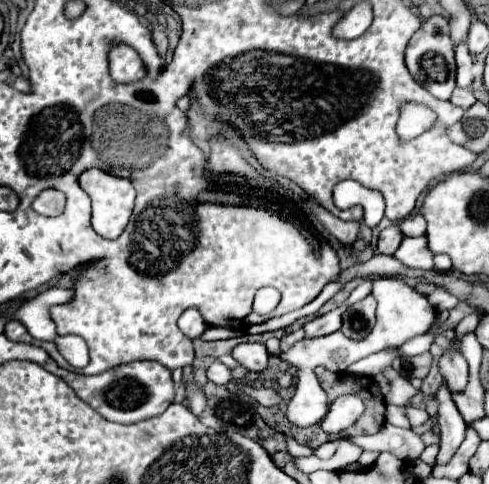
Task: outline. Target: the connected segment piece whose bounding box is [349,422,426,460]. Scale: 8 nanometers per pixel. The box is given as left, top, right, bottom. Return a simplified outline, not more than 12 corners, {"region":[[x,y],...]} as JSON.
{"region":[[384,422],[374,436],[349,440],[364,450],[388,450],[416,460],[426,448],[418,434]]}

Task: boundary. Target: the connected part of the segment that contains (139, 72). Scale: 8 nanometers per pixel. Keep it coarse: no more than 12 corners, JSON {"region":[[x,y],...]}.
{"region":[[124,44],[110,50],[110,74],[116,82],[144,78],[138,54]]}

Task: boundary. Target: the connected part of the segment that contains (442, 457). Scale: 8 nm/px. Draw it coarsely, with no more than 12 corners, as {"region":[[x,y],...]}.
{"region":[[446,384],[440,400],[440,452],[436,466],[448,464],[464,440],[466,422]]}

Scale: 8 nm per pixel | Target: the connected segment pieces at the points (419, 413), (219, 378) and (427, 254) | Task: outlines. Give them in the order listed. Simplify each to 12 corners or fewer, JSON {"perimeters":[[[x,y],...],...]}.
{"perimeters":[[[406,408],[412,426],[428,422],[428,412],[422,408]],[[214,362],[206,376],[214,384],[228,384],[232,380],[230,368]],[[426,236],[404,238],[394,258],[414,269],[434,269]]]}

